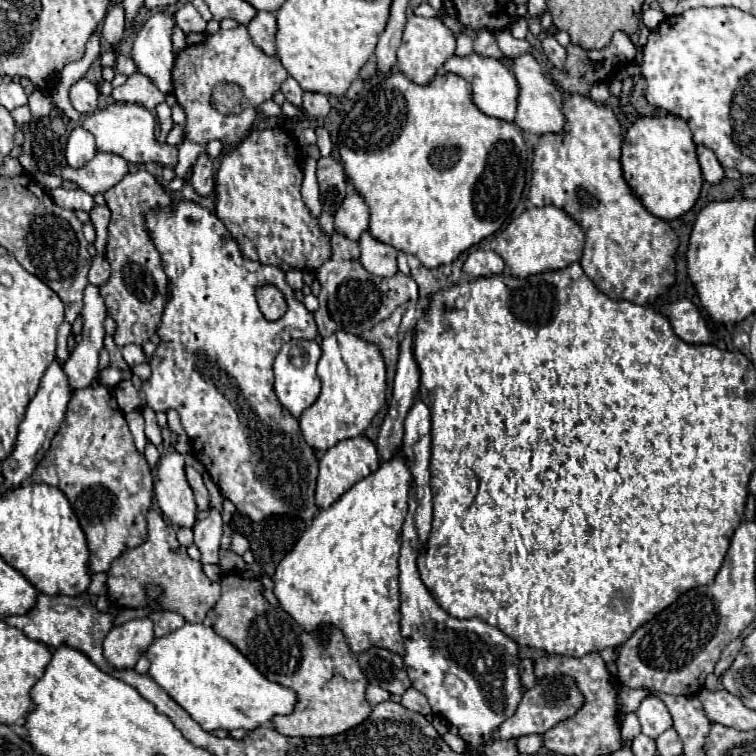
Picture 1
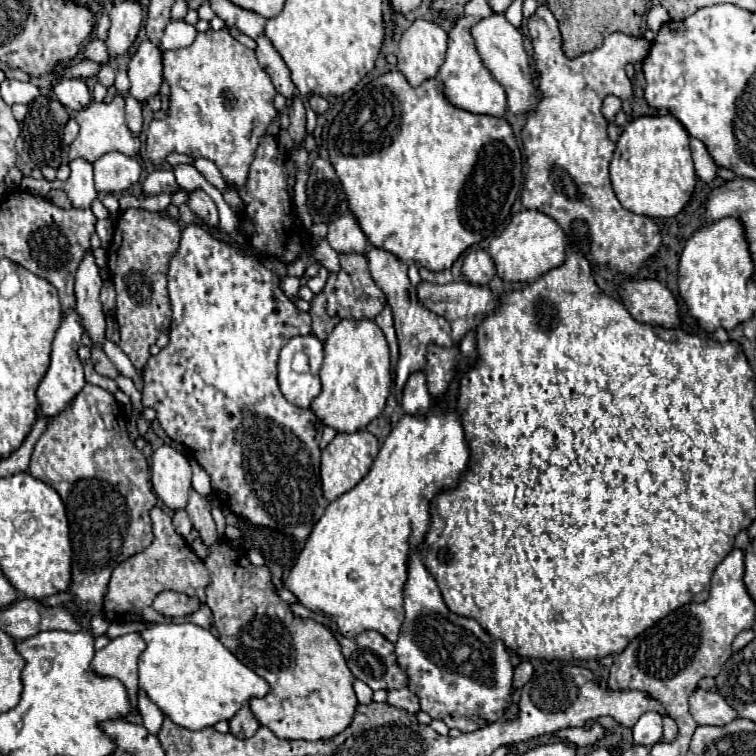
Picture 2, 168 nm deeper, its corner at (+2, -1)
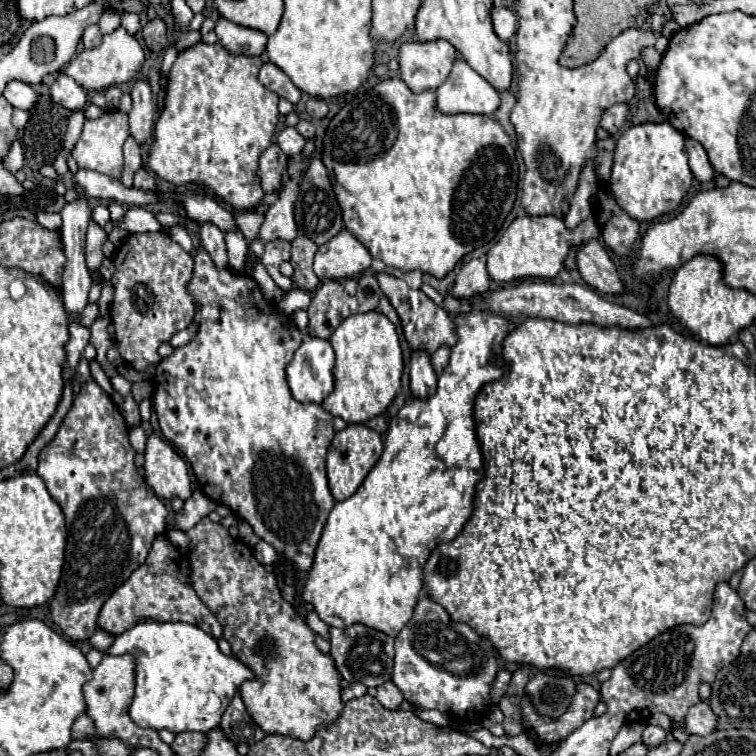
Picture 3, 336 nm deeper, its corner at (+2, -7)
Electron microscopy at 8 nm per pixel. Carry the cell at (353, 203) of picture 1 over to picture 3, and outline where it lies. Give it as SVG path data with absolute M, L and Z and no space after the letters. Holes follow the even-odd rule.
M346 229L332 237L326 245L318 247L314 257L314 273L324 281L340 281L360 277L370 269L370 251Z

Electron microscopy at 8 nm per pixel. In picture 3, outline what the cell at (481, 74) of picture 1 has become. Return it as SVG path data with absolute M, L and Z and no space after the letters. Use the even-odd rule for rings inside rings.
M456 59L448 79L436 89L438 111L492 115L500 107L498 91L480 77L464 59Z

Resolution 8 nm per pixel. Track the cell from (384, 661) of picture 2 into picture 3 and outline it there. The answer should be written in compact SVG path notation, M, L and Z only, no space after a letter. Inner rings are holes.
M354 623L346 629L330 629L330 655L336 661L336 667L340 675L350 683L362 683L368 689L376 689L378 685L386 683L390 679L390 669L394 663L394 639L388 637L382 631L376 631L372 627Z

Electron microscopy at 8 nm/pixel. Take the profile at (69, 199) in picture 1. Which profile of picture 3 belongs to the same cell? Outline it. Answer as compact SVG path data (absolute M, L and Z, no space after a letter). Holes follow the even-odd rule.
M132 205L126 211L126 215L118 223L118 227L128 231L128 233L152 233L152 231L160 231L162 229L162 225L158 225L154 213L146 211L144 207L136 207L136 205Z

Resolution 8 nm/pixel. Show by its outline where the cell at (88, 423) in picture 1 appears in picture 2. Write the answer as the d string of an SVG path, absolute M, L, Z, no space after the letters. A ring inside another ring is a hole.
M86 383L72 405L48 421L34 449L30 475L54 487L66 505L74 549L70 593L82 611L94 615L102 611L112 569L144 551L154 539L148 515L156 505L150 467L130 441L126 415L114 395Z

